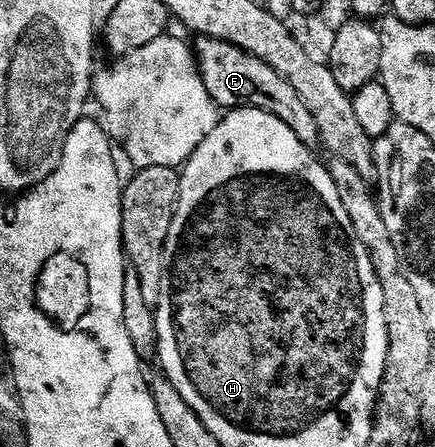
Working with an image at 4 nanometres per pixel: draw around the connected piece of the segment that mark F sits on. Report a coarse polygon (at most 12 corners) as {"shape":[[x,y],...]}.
{"shape":[[228,41],[197,42],[219,108],[269,111],[309,151],[316,117],[272,65]]}

